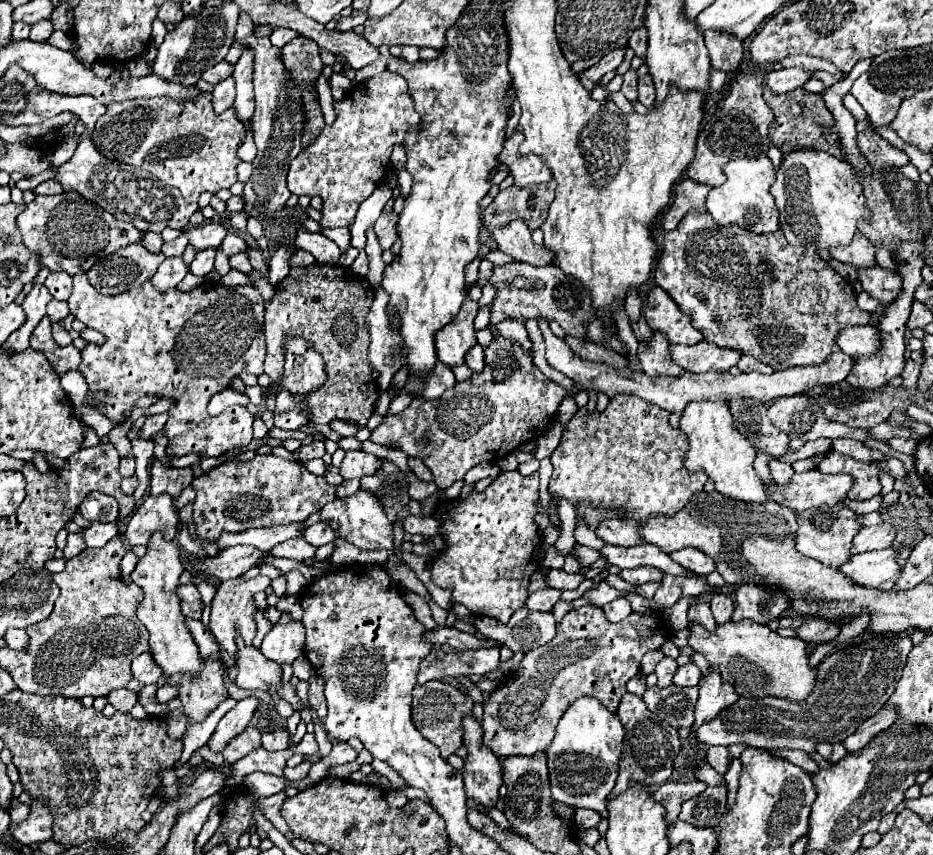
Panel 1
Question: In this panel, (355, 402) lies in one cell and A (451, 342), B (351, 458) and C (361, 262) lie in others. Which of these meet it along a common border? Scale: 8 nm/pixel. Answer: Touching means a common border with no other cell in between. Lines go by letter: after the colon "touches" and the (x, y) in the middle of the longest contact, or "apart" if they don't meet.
A: apart
B: apart
C: touches (355, 274)

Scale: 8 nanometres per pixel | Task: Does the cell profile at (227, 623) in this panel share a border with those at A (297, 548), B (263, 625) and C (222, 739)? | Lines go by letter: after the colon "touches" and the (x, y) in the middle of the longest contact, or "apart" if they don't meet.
A: apart
B: touches (256, 627)
C: apart

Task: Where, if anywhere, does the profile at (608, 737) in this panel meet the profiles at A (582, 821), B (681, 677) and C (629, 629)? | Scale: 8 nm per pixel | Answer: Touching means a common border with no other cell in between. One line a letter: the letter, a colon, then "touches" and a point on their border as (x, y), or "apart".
A: touches (590, 809)
B: apart
C: touches (572, 703)

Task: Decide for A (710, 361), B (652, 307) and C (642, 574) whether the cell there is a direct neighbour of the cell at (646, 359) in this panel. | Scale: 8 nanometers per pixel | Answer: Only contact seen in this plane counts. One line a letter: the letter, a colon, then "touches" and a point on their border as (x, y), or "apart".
A: touches (673, 361)
B: touches (663, 336)
C: apart

